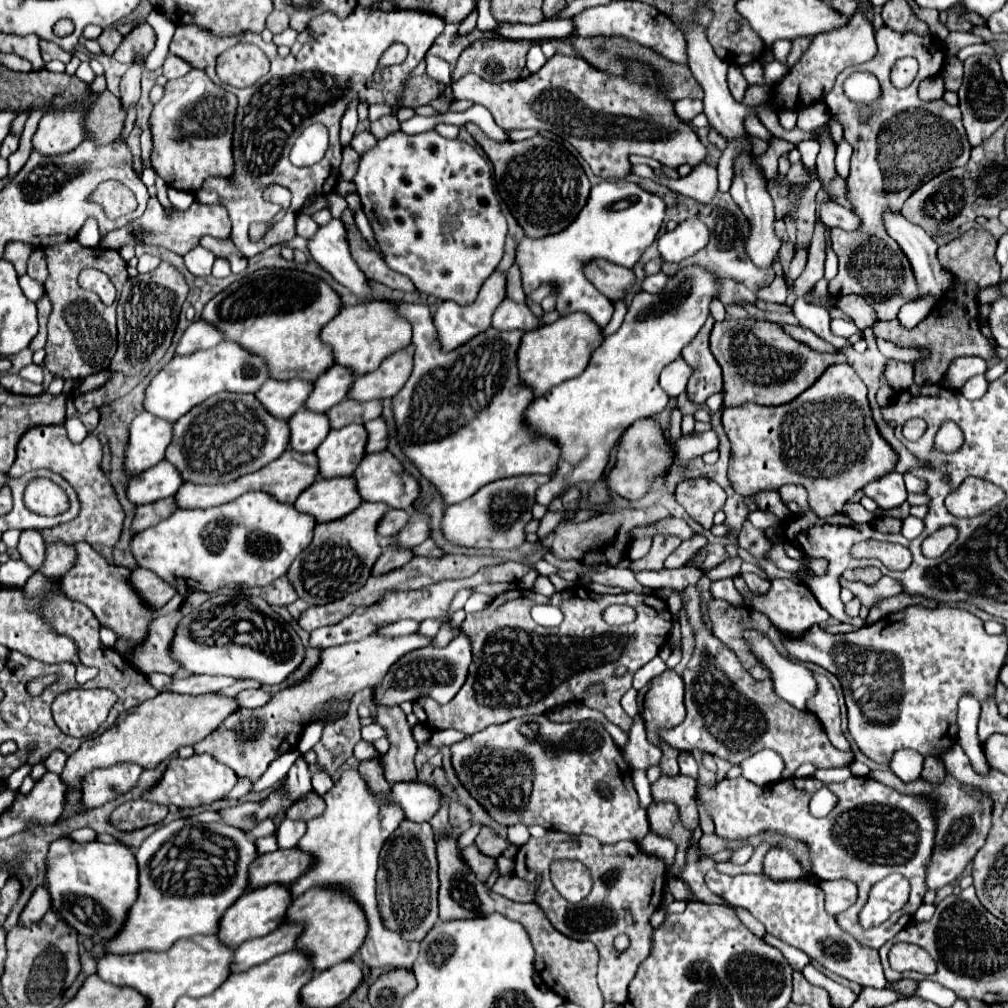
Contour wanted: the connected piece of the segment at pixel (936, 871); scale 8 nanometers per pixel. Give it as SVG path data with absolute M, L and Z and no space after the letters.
M889 768L885 770L871 770L869 772L871 780L877 780L897 792L905 792L911 796L923 796L923 794L937 794L937 806L935 808L935 820L937 820L937 828L935 828L935 846L933 846L933 854L927 866L927 888L929 890L941 890L943 886L951 884L963 870L965 866L973 860L973 856L977 854L977 850L983 846L987 832L991 828L991 800L983 794L977 794L975 790L969 790L967 786L959 784L953 776L945 776L945 780L939 786L931 786L929 782L925 782L923 778L917 778L915 782L901 782Z

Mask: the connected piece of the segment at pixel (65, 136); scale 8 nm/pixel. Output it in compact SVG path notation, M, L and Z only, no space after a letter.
M51 110L33 134L33 148L45 156L67 154L83 142L81 110Z

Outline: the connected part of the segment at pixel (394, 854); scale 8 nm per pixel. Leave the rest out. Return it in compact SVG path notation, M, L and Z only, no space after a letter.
M405 820L383 844L377 870L377 902L383 922L401 934L405 940L423 940L437 922L437 856L435 838L429 824L415 824Z

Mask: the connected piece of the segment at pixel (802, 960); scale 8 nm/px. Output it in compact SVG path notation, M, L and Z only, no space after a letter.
M765 934L763 940L769 944L769 946L775 946L777 950L781 950L781 954L787 958L787 962L793 966L793 970L803 970L805 964L809 964L809 956L805 952L801 952L799 948L793 948L789 944L783 944L781 940L775 940L775 936L771 934Z

